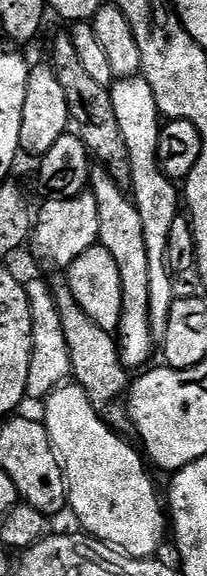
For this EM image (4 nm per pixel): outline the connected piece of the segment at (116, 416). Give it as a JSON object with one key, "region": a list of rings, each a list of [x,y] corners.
{"region":[[[64,277],[52,279],[53,300],[59,310],[59,324],[63,324],[63,336],[67,340],[67,352],[71,356],[72,381],[87,392],[91,404],[97,407],[99,416],[106,422],[114,434],[129,436],[134,433],[133,421],[129,415],[128,405],[122,404],[131,385],[130,371],[121,362],[121,353],[117,347],[116,337],[110,331],[99,328],[71,292]]]}

